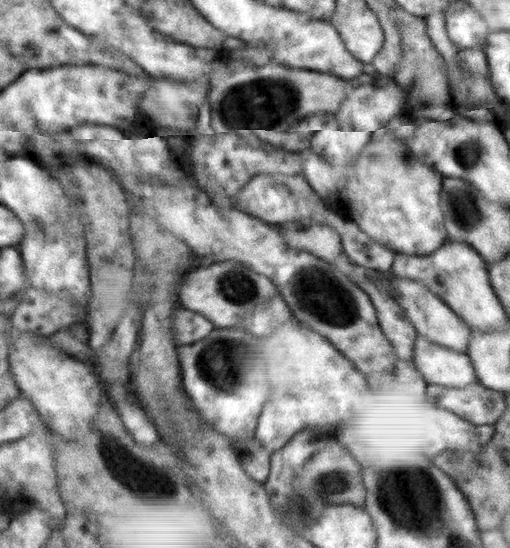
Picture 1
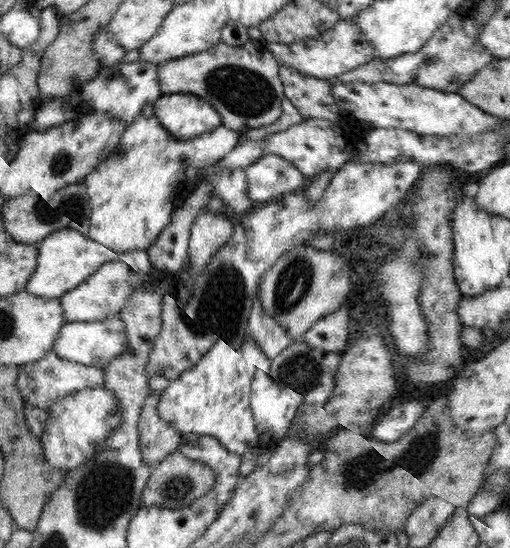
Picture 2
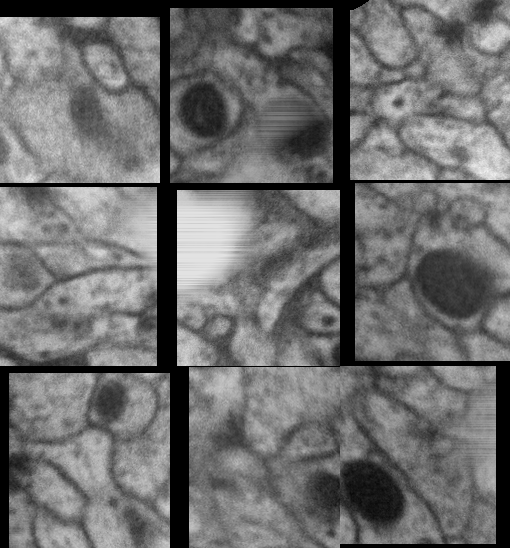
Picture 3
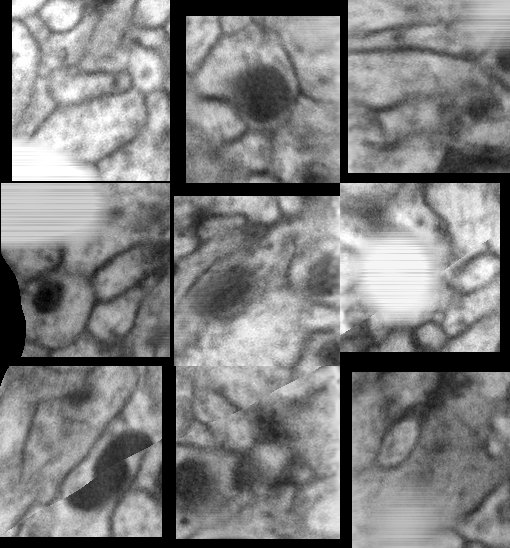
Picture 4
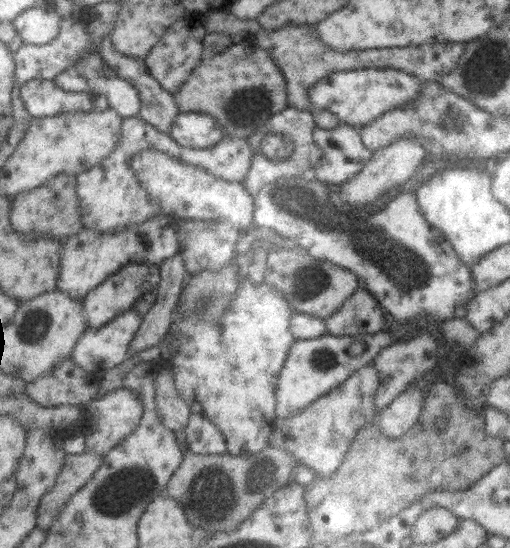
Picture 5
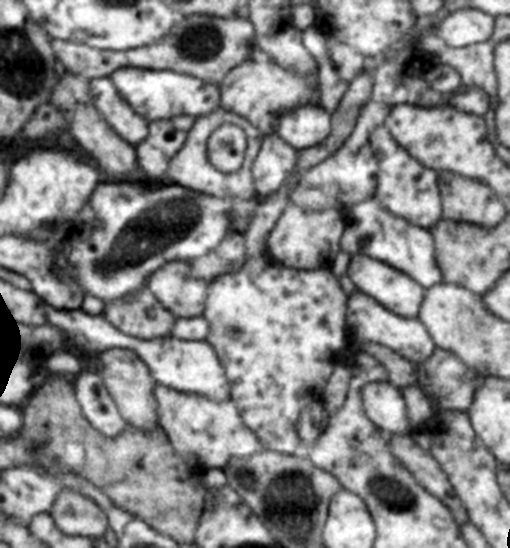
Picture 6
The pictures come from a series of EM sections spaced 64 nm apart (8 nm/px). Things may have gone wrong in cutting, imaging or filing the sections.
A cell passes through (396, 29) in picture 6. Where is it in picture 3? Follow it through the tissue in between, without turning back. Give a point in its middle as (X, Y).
(389, 42)

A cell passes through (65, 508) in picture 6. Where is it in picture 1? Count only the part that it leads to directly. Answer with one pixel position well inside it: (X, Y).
(82, 537)

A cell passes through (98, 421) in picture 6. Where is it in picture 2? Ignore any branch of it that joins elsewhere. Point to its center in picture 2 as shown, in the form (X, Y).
(398, 422)

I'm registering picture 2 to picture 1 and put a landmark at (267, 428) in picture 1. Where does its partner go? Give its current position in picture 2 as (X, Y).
(245, 430)

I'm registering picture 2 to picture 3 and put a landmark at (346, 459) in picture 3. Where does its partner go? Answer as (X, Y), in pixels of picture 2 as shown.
(134, 463)

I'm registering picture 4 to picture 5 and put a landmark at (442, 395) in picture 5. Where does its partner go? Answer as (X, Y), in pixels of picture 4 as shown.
(441, 417)

